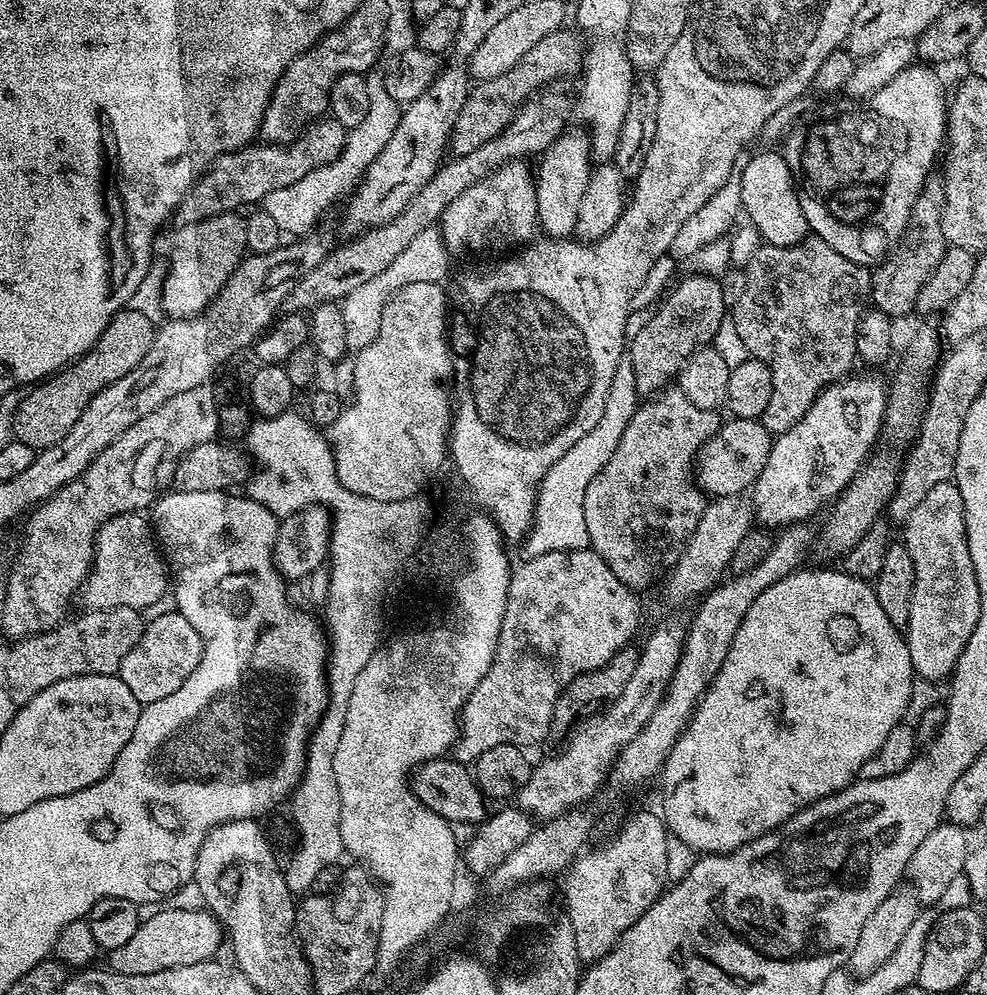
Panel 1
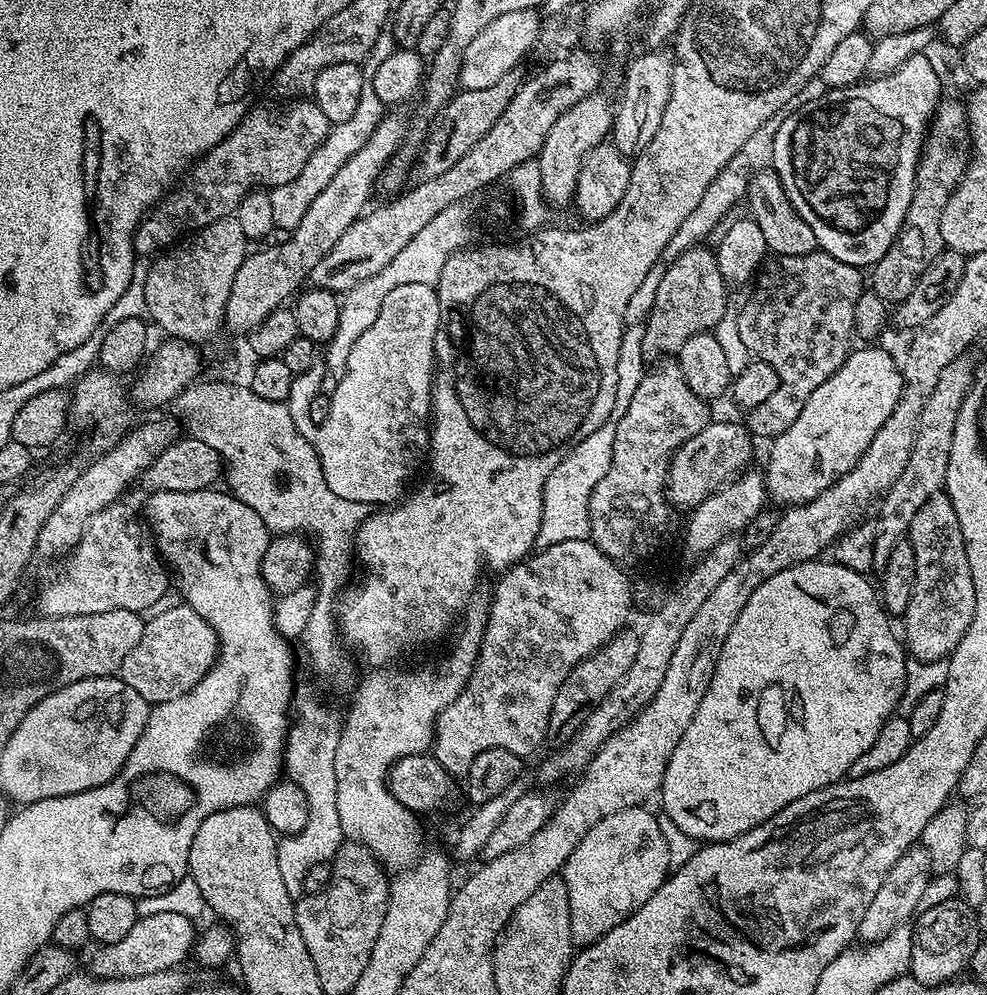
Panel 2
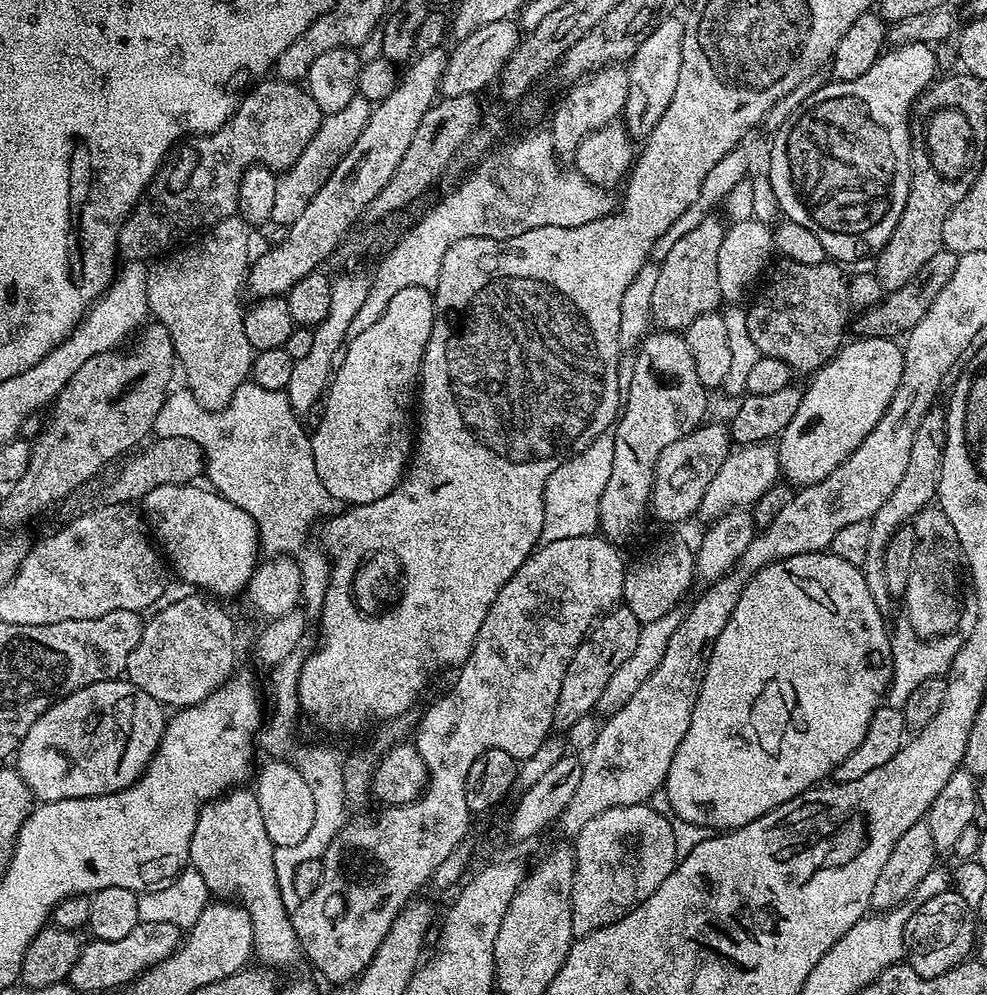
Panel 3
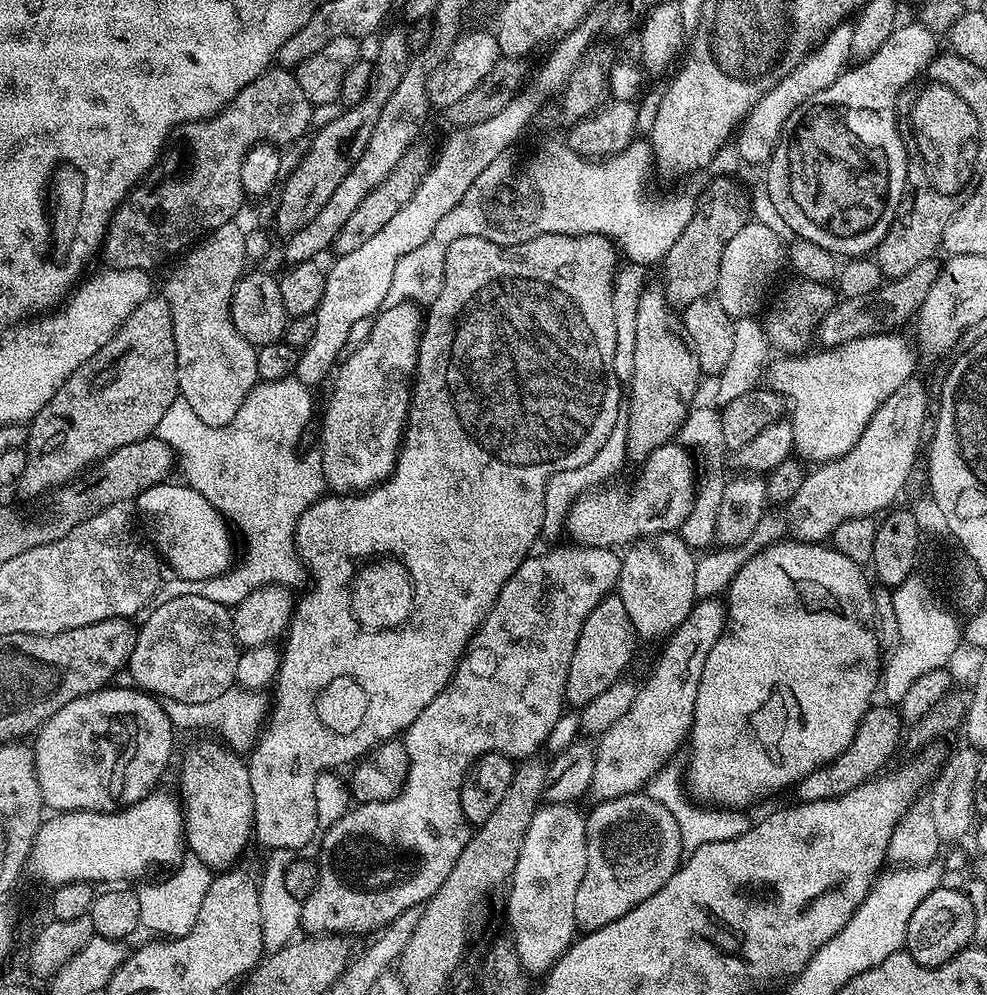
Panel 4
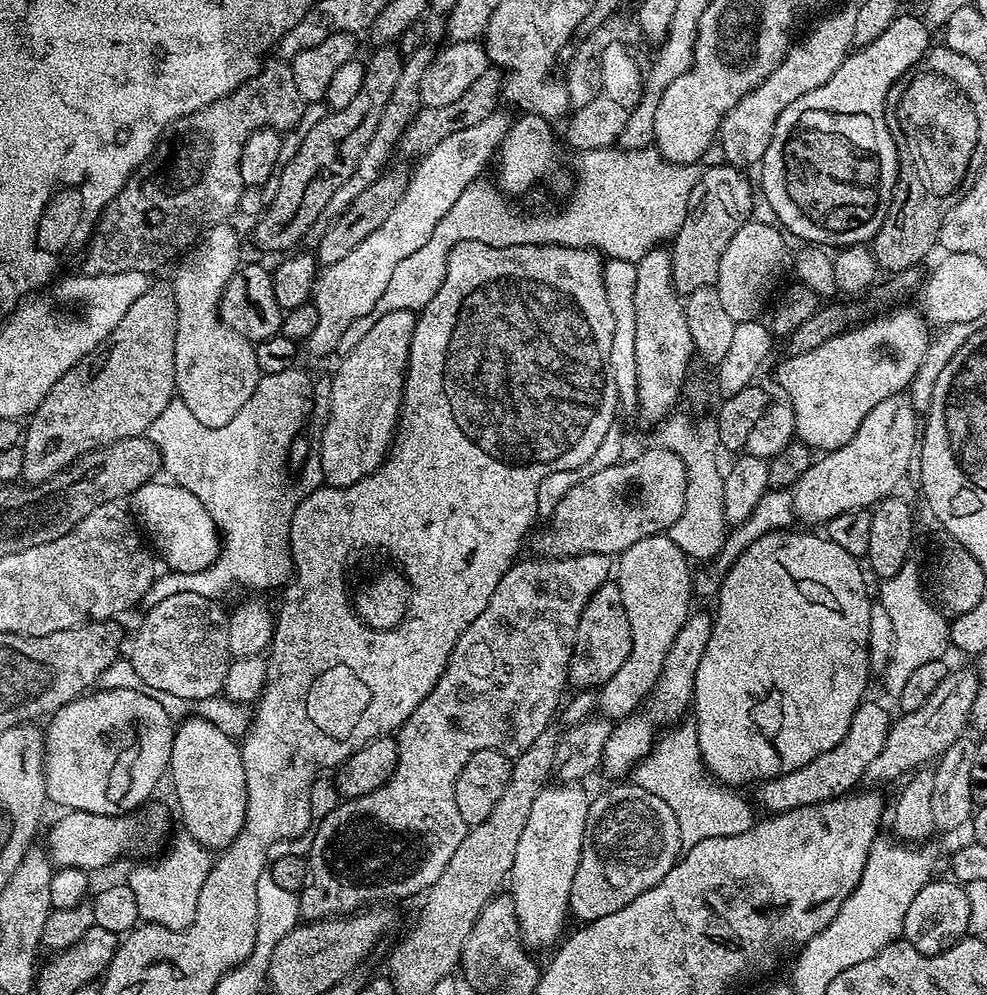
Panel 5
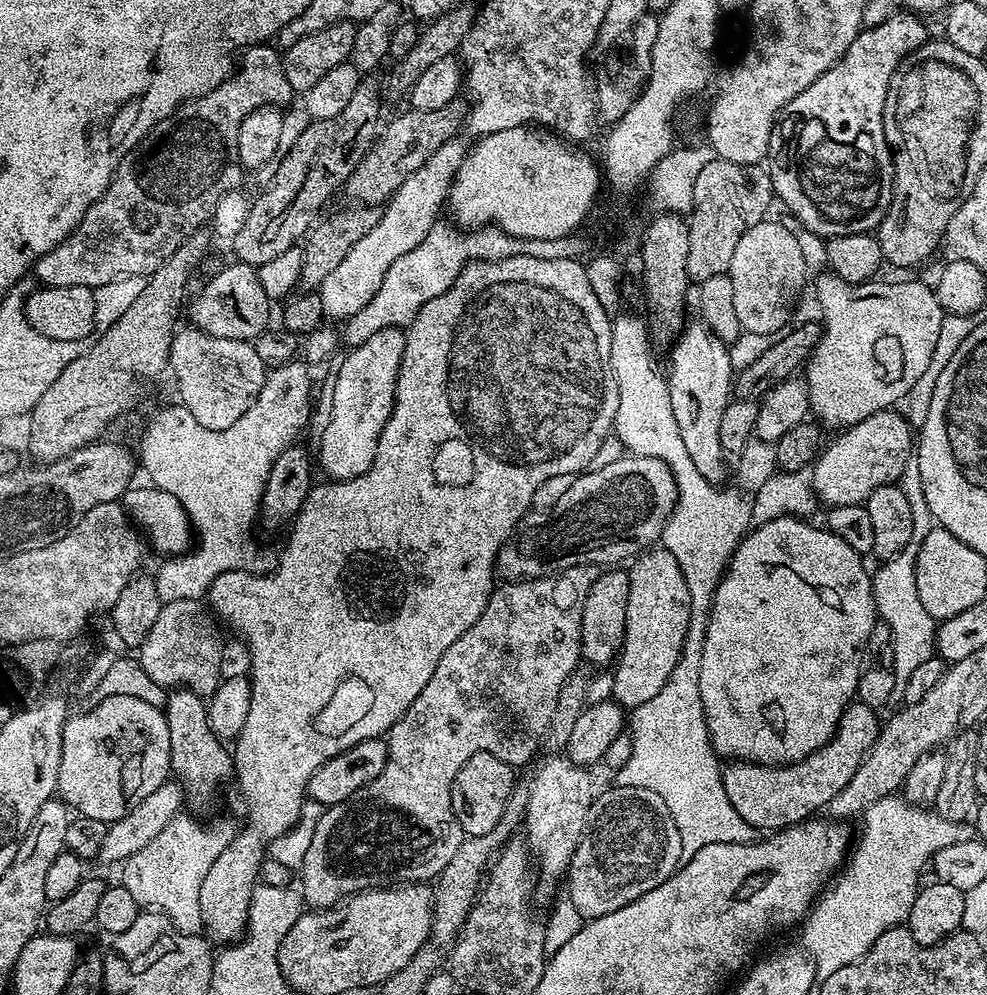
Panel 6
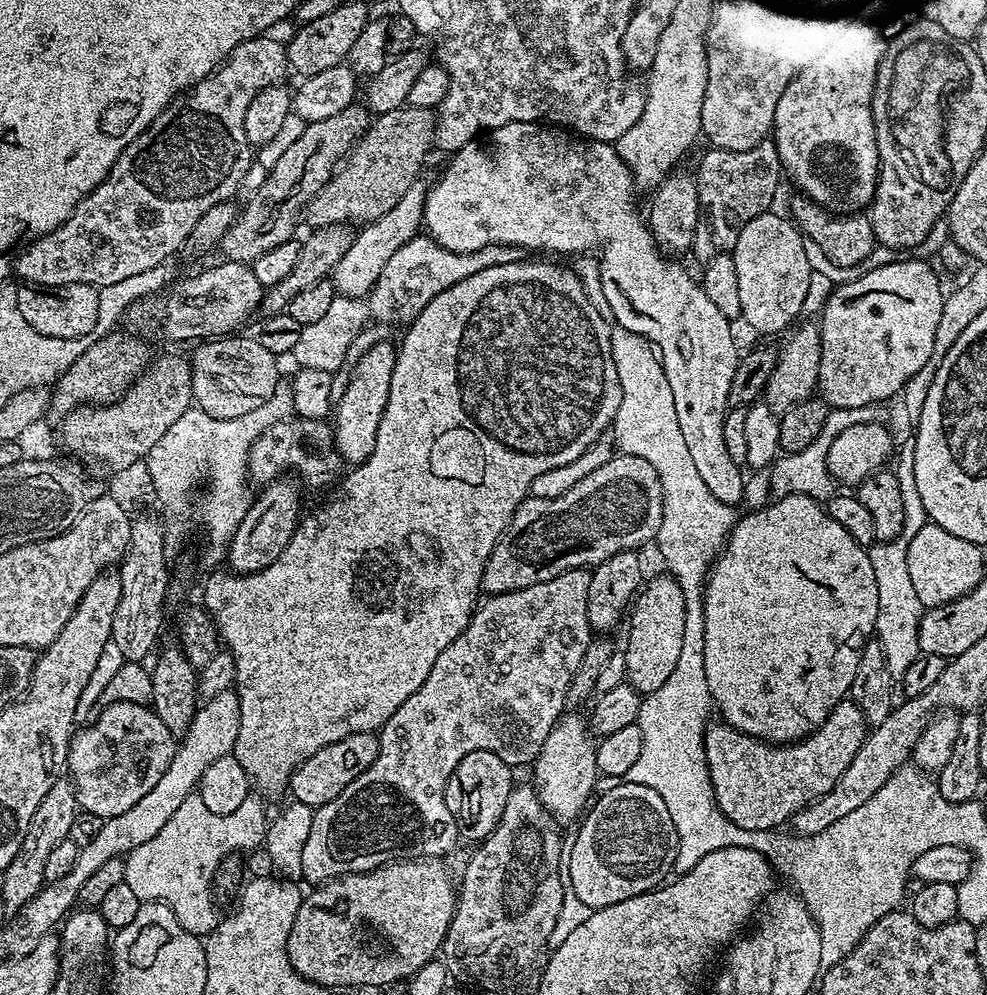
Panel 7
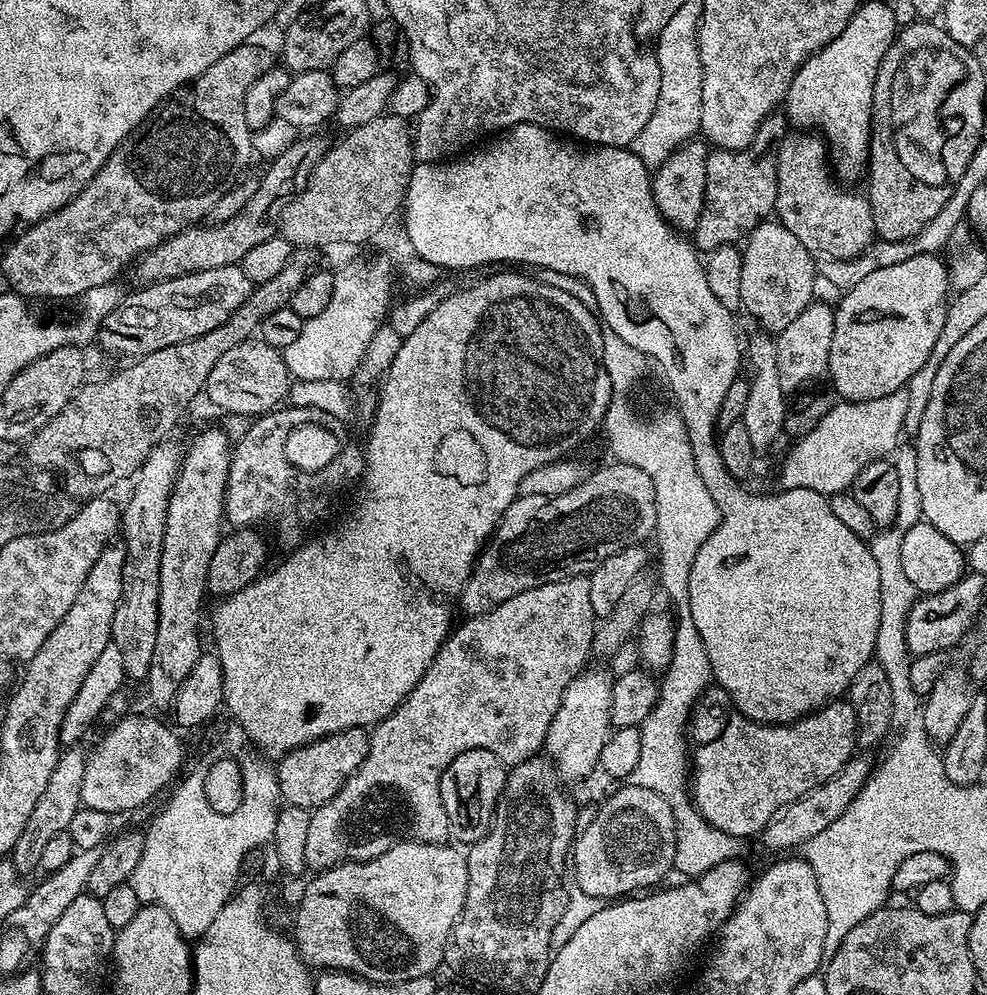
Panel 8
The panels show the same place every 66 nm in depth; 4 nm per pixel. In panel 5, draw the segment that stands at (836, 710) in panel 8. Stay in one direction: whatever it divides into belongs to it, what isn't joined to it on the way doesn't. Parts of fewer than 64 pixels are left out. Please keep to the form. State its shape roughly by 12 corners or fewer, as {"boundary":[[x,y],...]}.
{"boundary":[[865,699],[834,750],[759,785],[765,813],[849,795],[893,717]]}

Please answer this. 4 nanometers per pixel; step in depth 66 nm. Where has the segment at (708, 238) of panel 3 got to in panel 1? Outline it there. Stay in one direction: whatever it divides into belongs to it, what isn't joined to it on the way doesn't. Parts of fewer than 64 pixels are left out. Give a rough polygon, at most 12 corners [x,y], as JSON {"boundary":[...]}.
{"boundary":[[688,274],[627,345],[637,393],[663,392],[726,318],[717,277]]}

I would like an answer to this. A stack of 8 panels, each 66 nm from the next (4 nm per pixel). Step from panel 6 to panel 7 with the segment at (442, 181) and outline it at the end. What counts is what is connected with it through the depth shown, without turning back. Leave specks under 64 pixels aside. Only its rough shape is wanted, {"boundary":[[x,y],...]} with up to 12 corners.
{"boundary":[[427,185],[365,225],[332,269],[334,290],[365,297],[399,246],[419,235]]}

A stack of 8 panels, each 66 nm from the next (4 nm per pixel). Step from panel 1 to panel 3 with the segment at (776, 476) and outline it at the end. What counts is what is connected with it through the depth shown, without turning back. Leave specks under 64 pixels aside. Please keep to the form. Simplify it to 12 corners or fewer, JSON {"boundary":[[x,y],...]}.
{"boundary":[[853,339],[800,394],[780,470],[817,484],[878,426],[904,349]]}

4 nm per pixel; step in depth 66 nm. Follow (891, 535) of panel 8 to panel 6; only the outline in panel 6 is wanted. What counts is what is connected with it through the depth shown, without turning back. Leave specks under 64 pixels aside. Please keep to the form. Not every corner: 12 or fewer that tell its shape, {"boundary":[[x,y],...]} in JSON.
{"boundary":[[918,456],[900,485],[914,530],[907,546],[873,573],[877,617],[890,626],[902,682],[934,655],[938,627],[914,575],[934,521]]}

